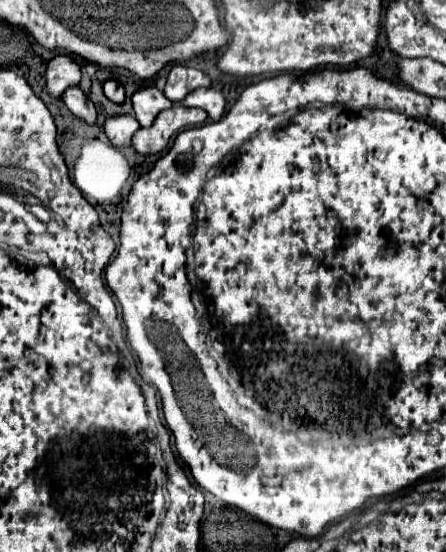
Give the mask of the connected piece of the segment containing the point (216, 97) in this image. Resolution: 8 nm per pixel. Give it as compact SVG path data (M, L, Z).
M198 88L198 90L190 92L186 96L186 100L182 100L182 104L204 108L208 112L210 120L220 120L226 110L226 98L224 98L222 90L216 90L216 88Z

